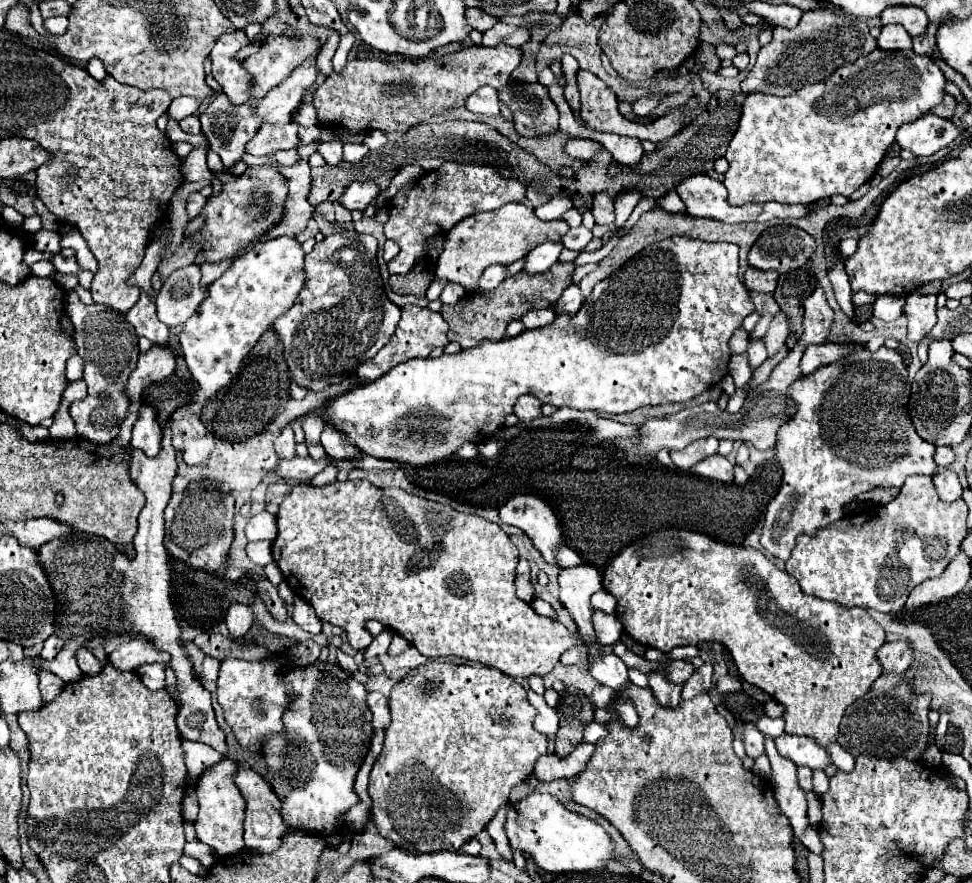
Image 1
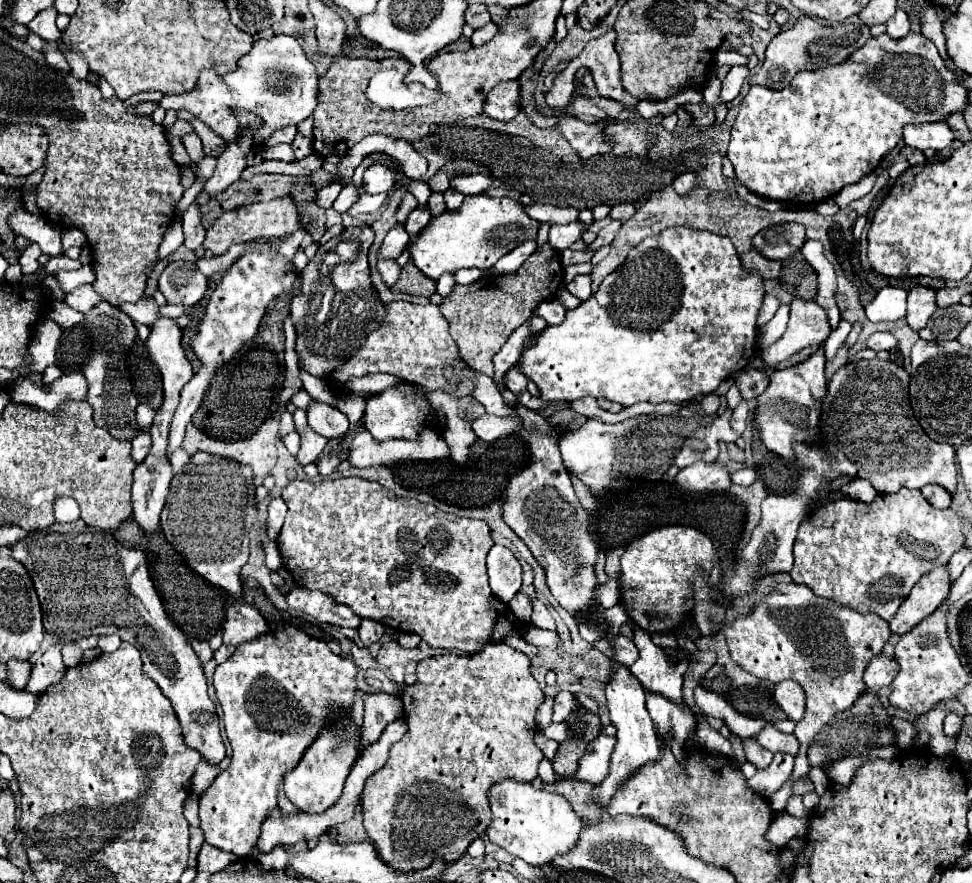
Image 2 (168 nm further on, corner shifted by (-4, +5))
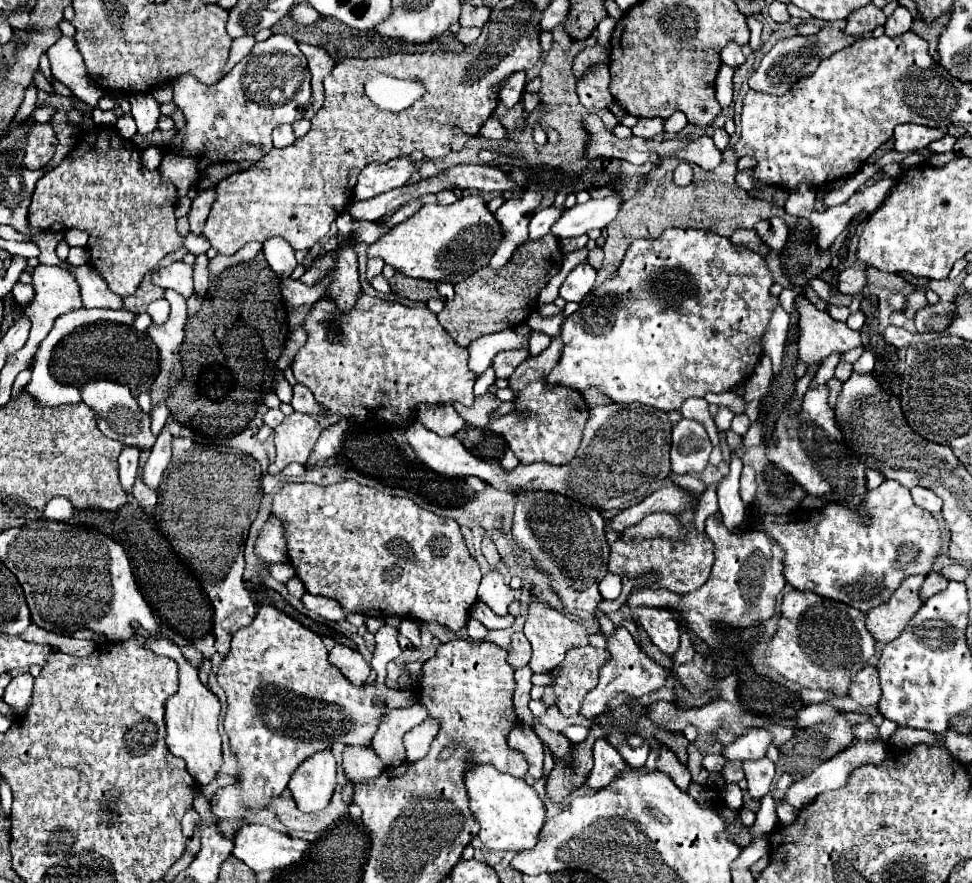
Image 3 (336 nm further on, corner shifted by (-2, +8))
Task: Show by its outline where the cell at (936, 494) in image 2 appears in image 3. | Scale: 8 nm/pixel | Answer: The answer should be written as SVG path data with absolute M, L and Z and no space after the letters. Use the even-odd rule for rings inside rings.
M912 488L912 500L916 506L920 506L932 514L938 514L942 508L942 500L928 488Z

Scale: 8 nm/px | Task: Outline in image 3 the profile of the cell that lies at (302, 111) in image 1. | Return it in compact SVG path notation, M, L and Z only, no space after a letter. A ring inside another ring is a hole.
M272 34L268 40L254 44L248 58L238 62L220 82L206 86L196 82L194 76L182 74L174 82L174 104L184 112L186 126L178 130L168 144L168 152L163 152L162 162L156 168L162 180L170 180L176 186L176 198L184 198L192 182L200 177L204 168L210 164L224 162L258 162L272 150L270 134L272 130L286 122L292 124L304 116L304 108L310 102L310 72L304 54L298 48L298 42L284 34Z

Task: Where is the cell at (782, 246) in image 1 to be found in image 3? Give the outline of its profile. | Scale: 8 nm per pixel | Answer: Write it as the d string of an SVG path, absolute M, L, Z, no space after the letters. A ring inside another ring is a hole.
M770 218L770 220L762 220L754 226L754 230L758 232L758 236L764 240L764 244L768 244L772 250L780 252L780 248L786 244L788 240L788 226L782 218Z

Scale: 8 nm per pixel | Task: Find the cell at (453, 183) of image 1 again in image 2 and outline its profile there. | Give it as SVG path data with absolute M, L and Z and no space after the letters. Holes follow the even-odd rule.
M380 259L380 261L378 261L378 271L380 271L380 275L382 275L382 281L384 281L388 287L392 287L392 285L396 283L402 267L396 263L396 259Z

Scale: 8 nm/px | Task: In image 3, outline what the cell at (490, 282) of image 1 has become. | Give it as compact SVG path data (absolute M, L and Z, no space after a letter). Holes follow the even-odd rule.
M548 206L540 212L534 214L532 222L530 222L530 240L538 240L542 236L548 234L548 230L552 228L552 224L566 212L566 208L558 208L558 206Z

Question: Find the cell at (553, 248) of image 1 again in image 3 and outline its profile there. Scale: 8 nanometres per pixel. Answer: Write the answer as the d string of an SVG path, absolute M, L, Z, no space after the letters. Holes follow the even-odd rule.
M610 180L608 188L612 190L610 196L602 200L590 198L586 204L576 204L574 208L566 210L566 214L552 226L552 234L564 240L582 236L592 228L606 228L620 210L622 190L626 188L626 184L622 180Z

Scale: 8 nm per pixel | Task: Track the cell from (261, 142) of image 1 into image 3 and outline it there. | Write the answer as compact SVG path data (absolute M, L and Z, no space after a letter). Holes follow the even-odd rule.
M280 124L278 128L274 128L272 132L272 140L274 140L274 148L286 148L290 144L294 144L296 136L290 124Z

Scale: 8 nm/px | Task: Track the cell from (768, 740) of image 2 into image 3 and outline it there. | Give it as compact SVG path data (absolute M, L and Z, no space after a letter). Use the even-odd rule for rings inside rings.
M748 730L744 736L736 738L732 744L722 748L722 756L728 762L746 762L746 760L760 760L766 754L766 748L772 744L768 730Z

